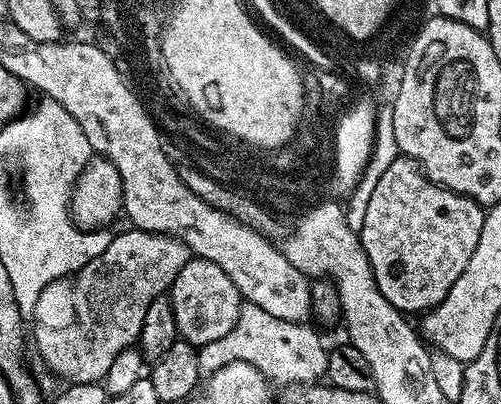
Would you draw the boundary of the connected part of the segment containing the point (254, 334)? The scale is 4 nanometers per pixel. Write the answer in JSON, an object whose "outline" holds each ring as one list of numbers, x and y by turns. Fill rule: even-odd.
{"outline":[[243,304,240,315,236,319,236,327,224,335,224,339,216,339,216,343,204,346,204,355,200,356,200,371,209,375,220,371,228,363,250,363,255,365,271,382,279,386,309,385,318,383,326,376,328,367,328,345,318,338,319,330,296,321,276,319,276,315,268,315,260,307]]}

